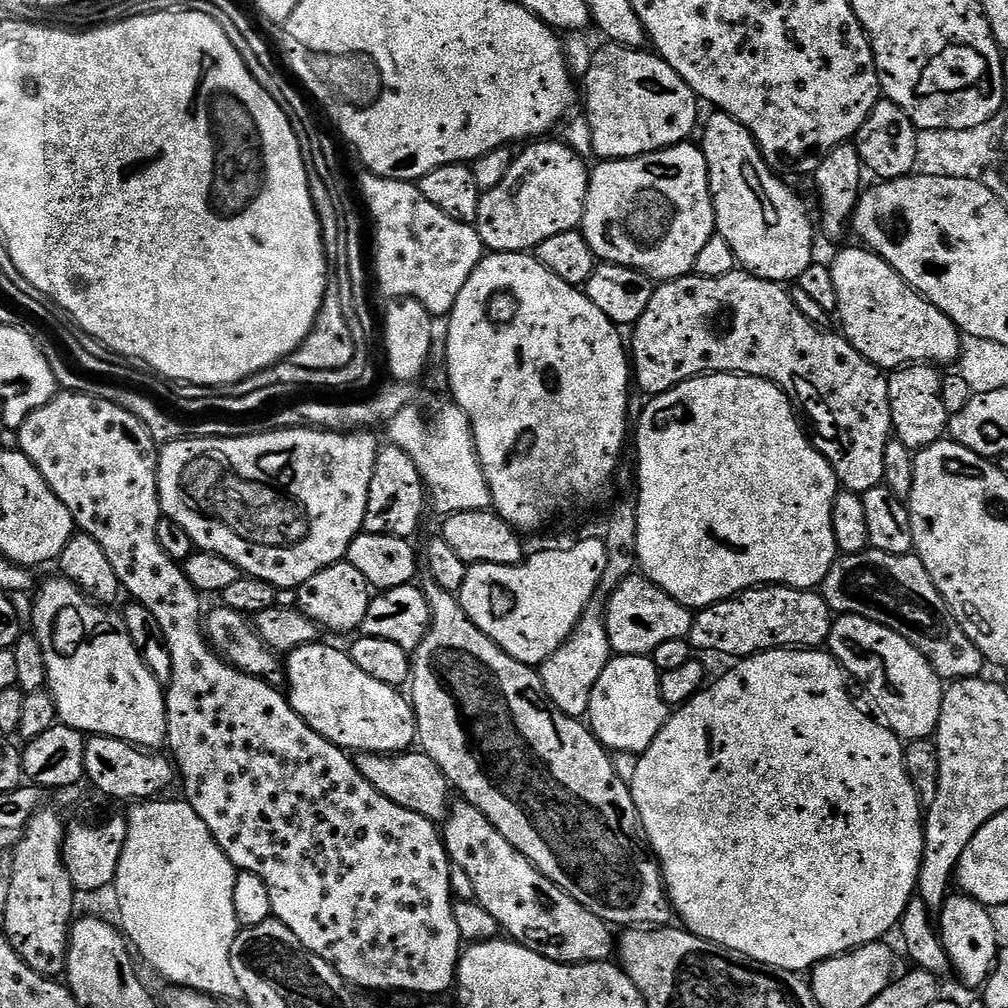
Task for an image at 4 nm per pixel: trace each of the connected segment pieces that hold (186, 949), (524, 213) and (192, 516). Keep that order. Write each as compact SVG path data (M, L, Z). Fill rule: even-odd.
M153 798L143 802L136 802L131 805L132 808L126 812L128 822L128 837L126 838L126 846L122 850L122 858L118 862L118 870L114 881L114 889L116 888L116 900L120 903L120 920L119 927L122 929L129 945L157 972L160 976L165 976L169 980L168 984L179 986L181 989L192 989L196 992L202 992L213 998L223 998L222 996L236 996L240 987L234 978L234 966L230 966L230 946L234 946L234 938L238 931L236 923L236 915L234 914L234 882L236 881L237 868L230 862L230 858L226 858L226 854L218 846L218 842L214 842L212 832L206 826L206 822L202 822L202 818L198 818L198 814L194 814L194 810L186 802L175 804L172 800L164 800L168 798Z
M544 138L529 143L525 147L528 149L513 159L506 178L481 195L474 227L489 253L528 254L546 242L546 238L580 228L586 206L590 168L584 165L587 164L585 157L569 148L567 143L560 141L559 144L552 139Z
M278 428L274 432L257 432L255 436L231 436L230 438L202 438L201 440L175 440L163 445L158 452L158 490L160 491L160 511L168 516L186 534L190 534L193 545L201 552L213 552L226 562L230 562L243 575L262 578L270 582L277 590L281 588L299 588L306 578L318 574L331 564L341 563L350 550L350 542L359 536L366 518L366 502L370 498L370 478L374 478L374 462L378 443L371 431L355 430L352 432L329 432L318 428Z

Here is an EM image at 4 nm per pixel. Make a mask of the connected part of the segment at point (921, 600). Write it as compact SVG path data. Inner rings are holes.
M869 550L853 556L841 555L826 574L822 585L824 600L836 614L866 616L906 638L932 663L941 681L971 680L979 677L986 661L966 638L962 626L948 611L948 603L934 586L919 556L895 556Z

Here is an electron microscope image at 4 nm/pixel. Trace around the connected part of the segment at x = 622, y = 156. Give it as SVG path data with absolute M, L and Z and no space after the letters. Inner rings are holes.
M611 42L603 46L605 48L597 47L593 51L590 66L582 74L585 96L583 115L590 126L593 153L600 160L628 160L632 156L645 156L648 152L685 143L691 137L688 135L698 128L695 90L662 57L651 51L623 48Z

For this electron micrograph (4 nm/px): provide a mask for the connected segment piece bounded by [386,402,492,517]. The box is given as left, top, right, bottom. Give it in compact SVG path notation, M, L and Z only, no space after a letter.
M447 402L436 412L436 417L423 428L412 421L412 412L404 408L391 413L387 421L388 436L395 447L406 450L418 466L418 474L424 479L424 487L430 493L430 504L440 511L441 517L452 516L466 510L488 510L492 508L490 486L476 453L472 427L466 414L454 402Z

